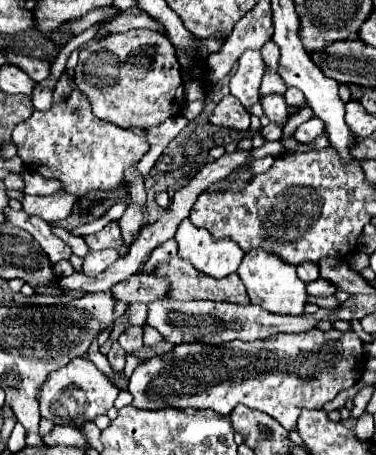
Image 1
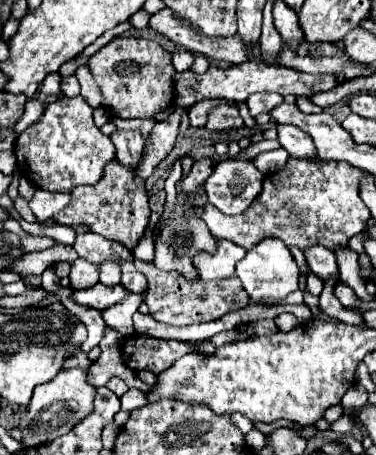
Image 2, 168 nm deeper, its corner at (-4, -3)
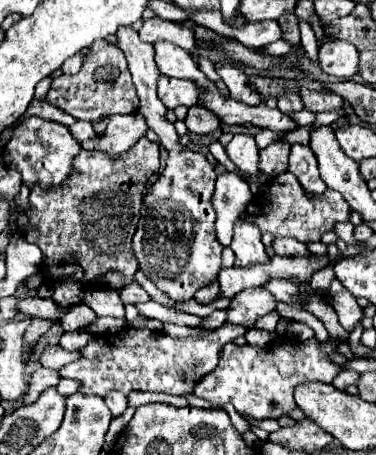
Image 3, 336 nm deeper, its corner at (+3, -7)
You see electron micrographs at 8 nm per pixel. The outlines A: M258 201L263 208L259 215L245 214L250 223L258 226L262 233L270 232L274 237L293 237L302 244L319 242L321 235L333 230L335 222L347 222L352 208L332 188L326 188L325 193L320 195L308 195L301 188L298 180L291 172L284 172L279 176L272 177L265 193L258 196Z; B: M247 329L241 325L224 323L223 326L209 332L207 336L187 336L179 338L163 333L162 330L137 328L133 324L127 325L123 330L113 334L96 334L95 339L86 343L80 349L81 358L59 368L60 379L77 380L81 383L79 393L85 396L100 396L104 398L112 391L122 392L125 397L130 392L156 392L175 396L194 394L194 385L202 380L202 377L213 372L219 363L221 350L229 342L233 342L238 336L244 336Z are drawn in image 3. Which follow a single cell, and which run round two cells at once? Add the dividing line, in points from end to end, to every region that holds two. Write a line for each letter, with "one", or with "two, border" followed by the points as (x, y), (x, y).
A: one
B: one

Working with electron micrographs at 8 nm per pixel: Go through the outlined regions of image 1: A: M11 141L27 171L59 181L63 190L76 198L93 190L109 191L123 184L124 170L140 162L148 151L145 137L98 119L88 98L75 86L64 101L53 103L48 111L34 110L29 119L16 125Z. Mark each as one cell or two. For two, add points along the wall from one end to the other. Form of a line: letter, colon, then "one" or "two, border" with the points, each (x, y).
A: one

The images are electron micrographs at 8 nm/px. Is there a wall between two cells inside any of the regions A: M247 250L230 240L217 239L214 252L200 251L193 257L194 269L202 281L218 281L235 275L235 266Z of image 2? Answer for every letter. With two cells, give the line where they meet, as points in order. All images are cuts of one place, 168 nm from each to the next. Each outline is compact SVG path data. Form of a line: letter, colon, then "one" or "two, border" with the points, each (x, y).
A: one

